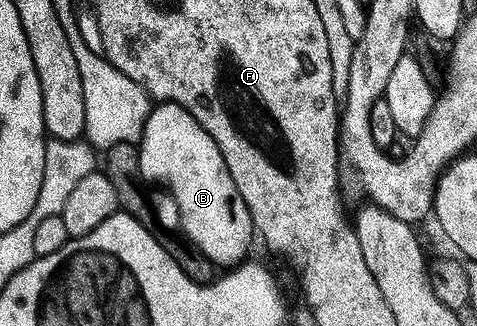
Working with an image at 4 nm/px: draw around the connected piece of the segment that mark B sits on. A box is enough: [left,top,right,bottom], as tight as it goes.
[138,102,254,268]

